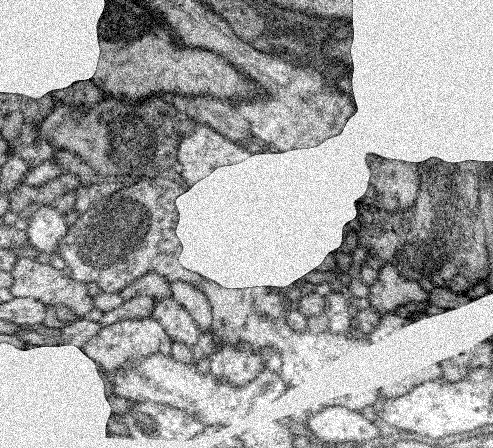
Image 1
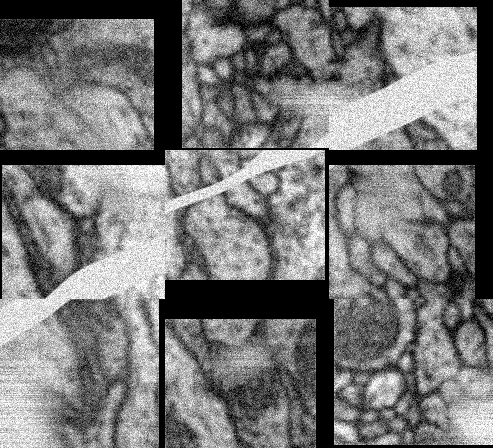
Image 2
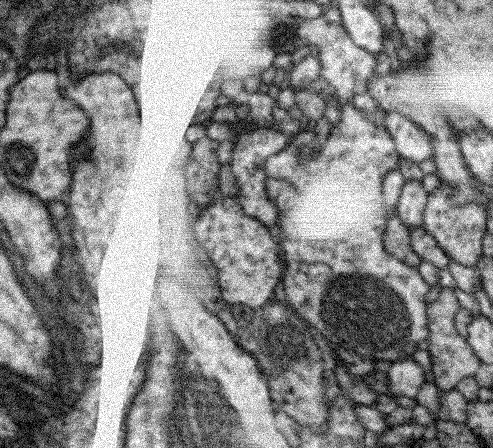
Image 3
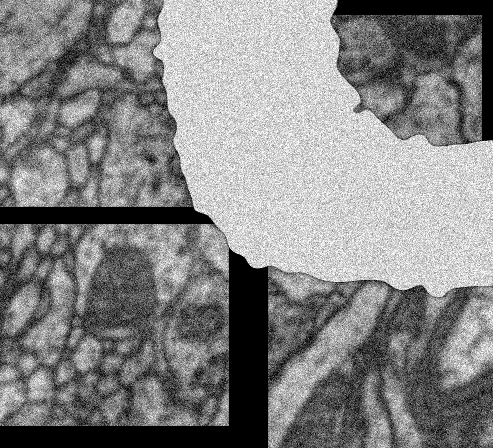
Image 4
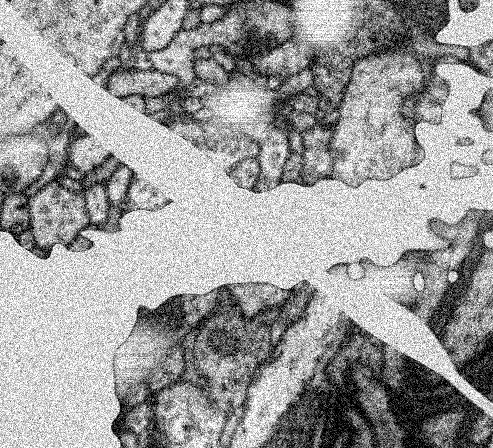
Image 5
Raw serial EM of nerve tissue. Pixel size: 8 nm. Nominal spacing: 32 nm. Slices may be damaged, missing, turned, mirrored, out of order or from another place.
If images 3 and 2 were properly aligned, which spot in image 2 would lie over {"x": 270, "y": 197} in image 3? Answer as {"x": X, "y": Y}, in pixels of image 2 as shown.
{"x": 250, "y": 184}

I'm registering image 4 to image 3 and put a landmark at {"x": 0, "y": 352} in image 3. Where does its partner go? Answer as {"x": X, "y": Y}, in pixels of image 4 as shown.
{"x": 485, "y": 368}

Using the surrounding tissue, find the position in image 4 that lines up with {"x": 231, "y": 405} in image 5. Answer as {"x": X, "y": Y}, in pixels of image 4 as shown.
{"x": 208, "y": 389}

